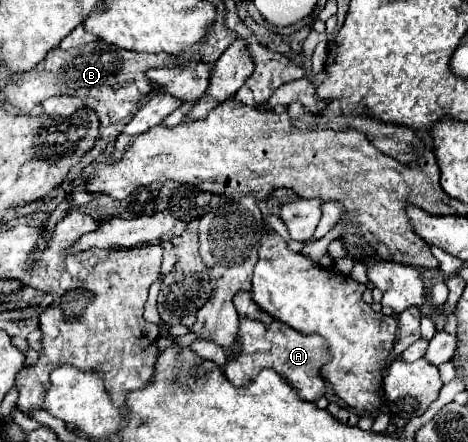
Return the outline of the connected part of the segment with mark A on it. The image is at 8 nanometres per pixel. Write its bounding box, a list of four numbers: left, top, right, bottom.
[222,317,330,401]

